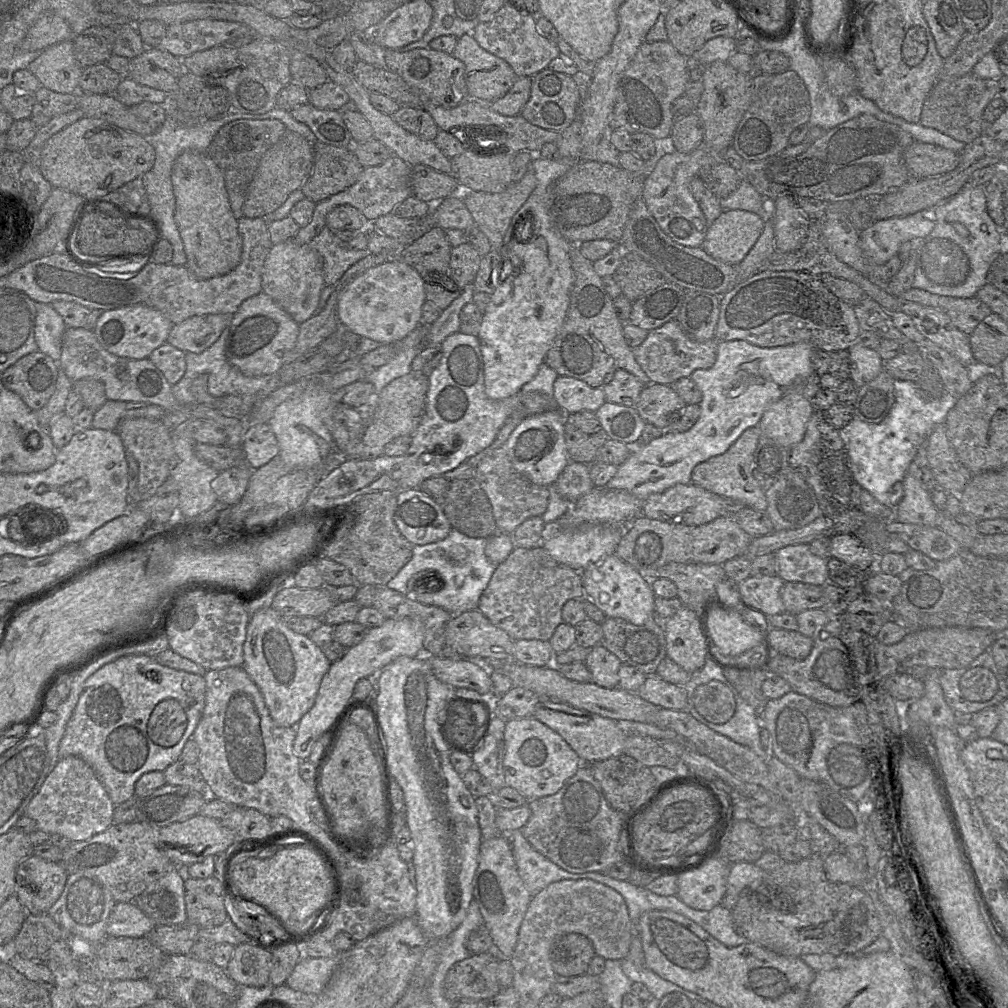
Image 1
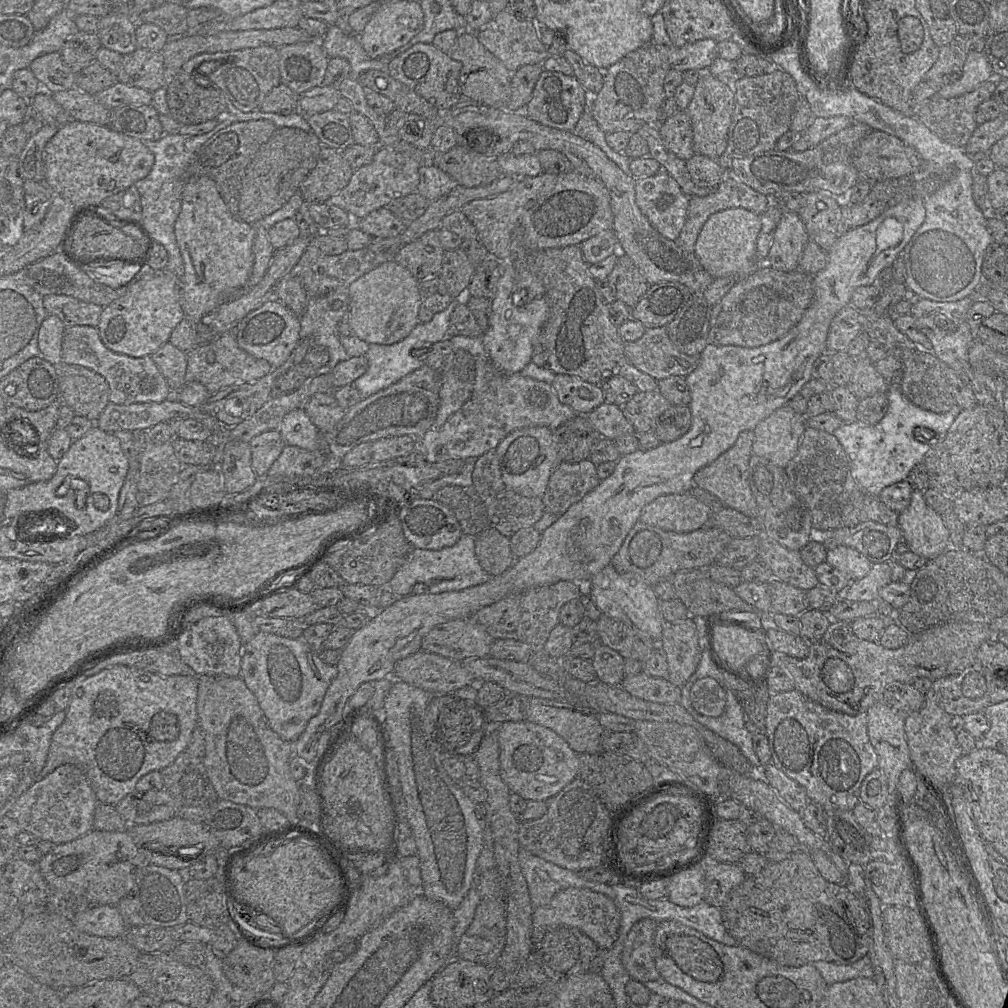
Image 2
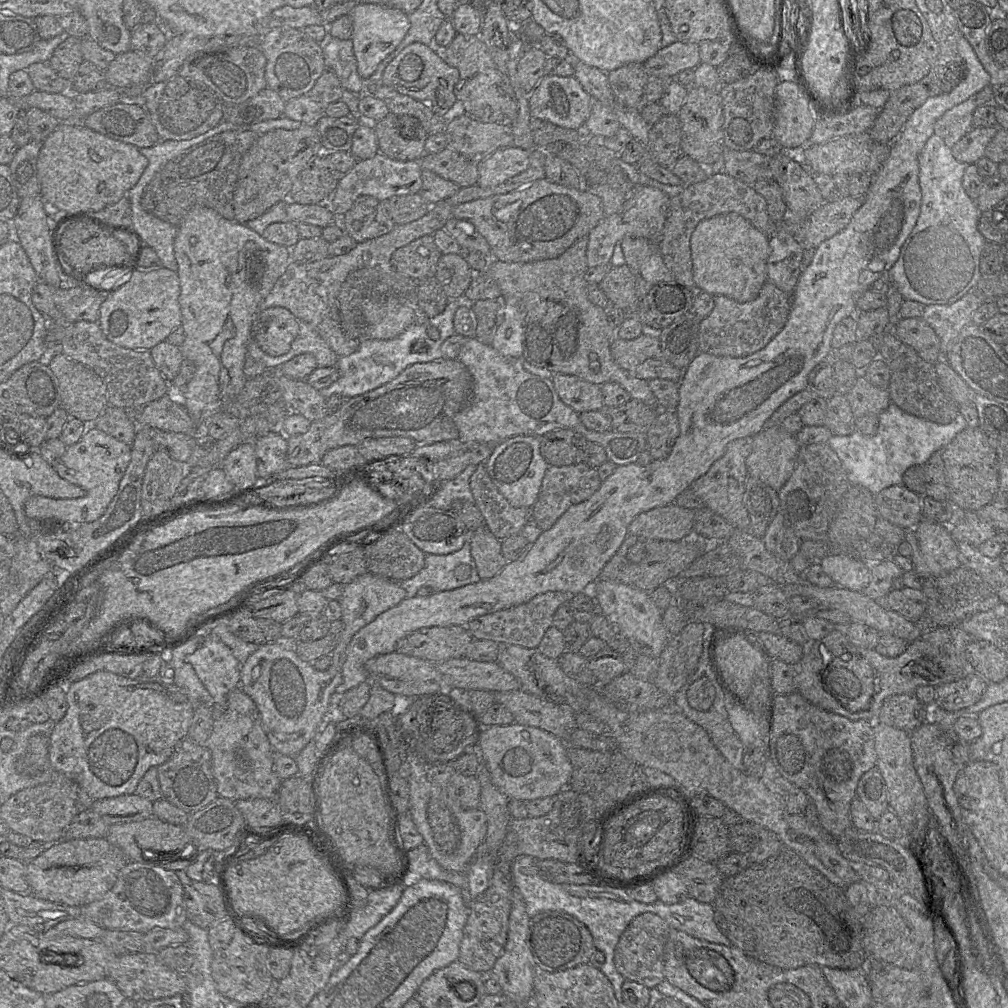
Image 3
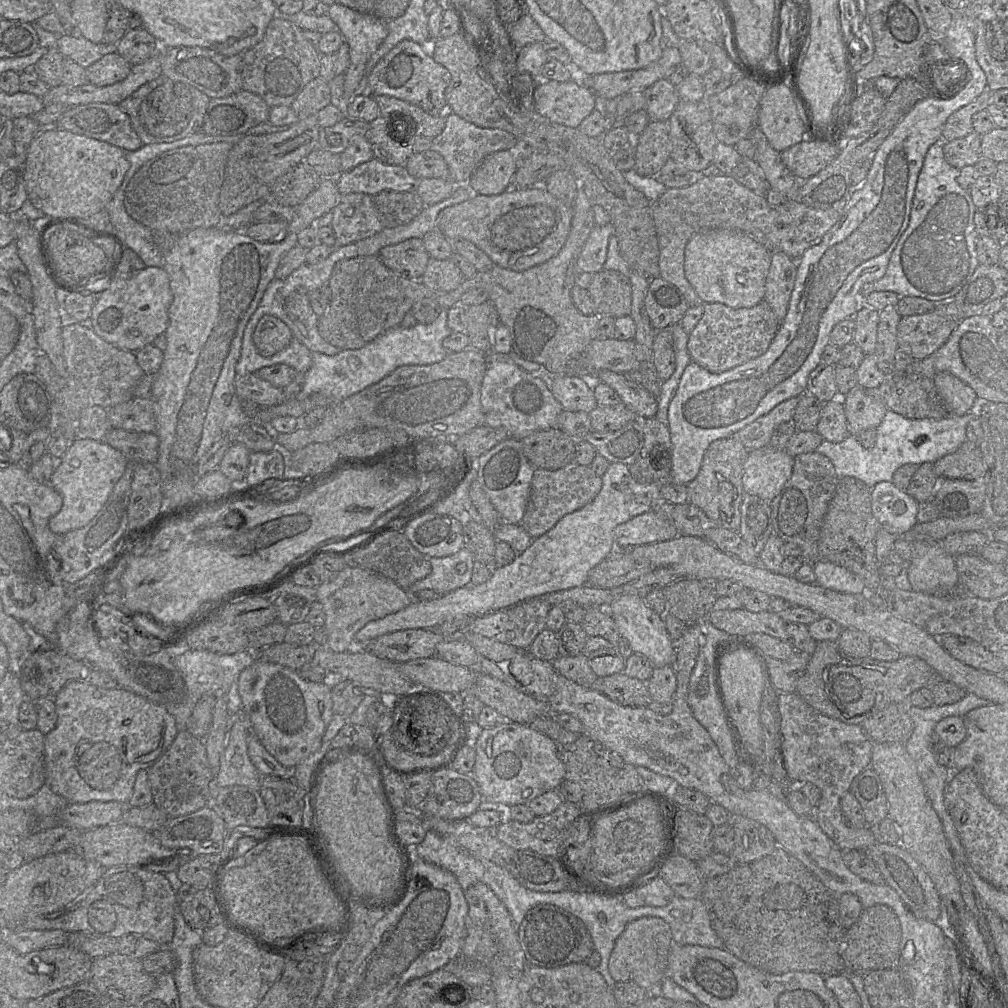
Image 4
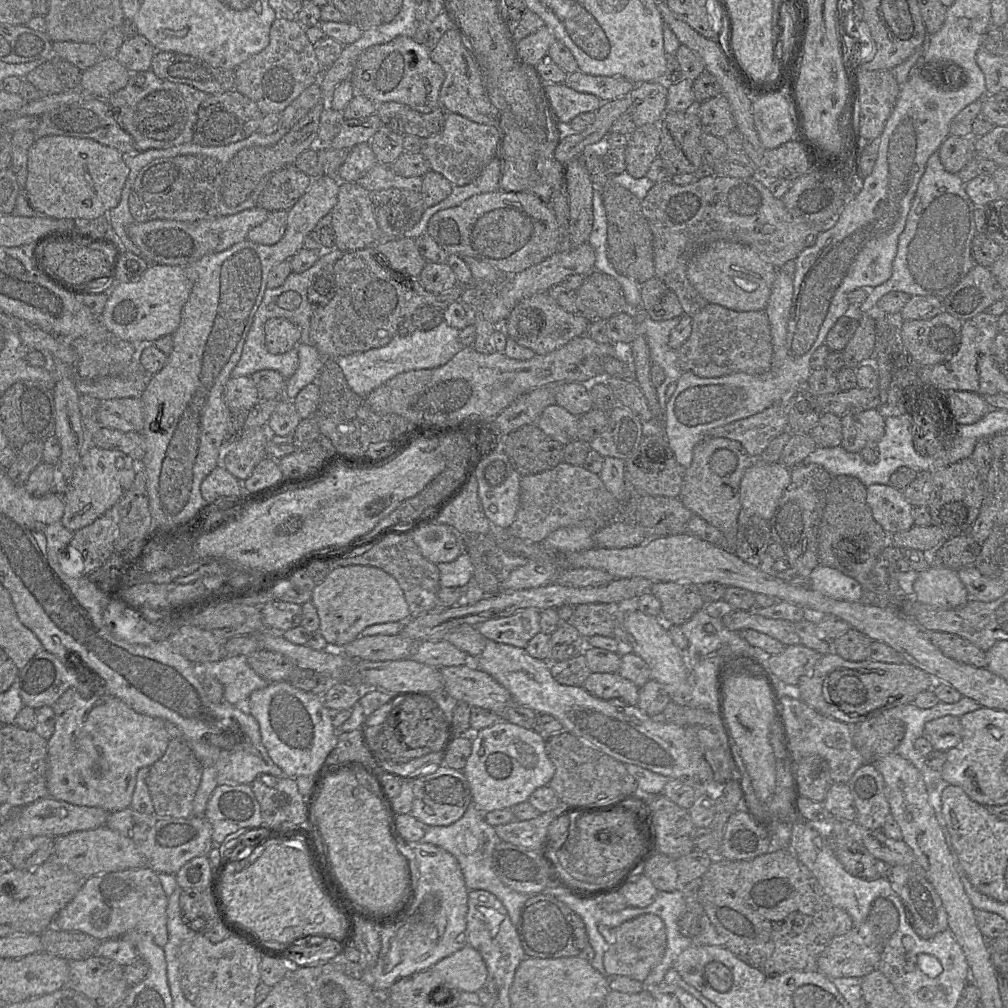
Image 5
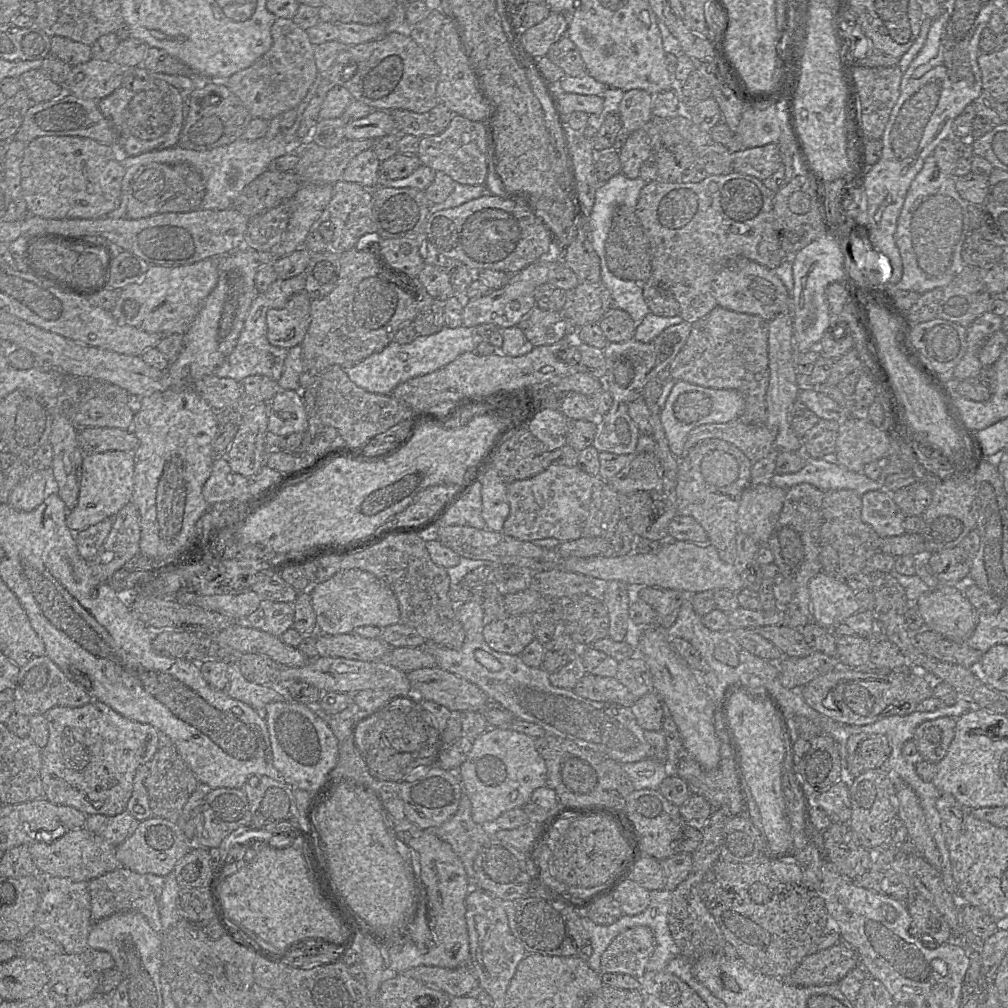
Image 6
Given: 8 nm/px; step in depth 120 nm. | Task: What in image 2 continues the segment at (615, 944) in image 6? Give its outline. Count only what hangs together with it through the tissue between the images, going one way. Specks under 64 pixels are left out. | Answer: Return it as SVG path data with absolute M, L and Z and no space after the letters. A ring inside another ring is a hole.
M643 918L630 929L621 961L631 979L645 983L660 978L653 958L654 936L658 922Z

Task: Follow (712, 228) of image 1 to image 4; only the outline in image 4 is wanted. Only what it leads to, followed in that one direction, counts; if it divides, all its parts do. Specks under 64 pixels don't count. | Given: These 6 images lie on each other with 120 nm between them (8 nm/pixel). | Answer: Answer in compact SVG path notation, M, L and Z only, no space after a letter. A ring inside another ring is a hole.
M710 229L694 234L685 247L684 272L703 303L751 308L764 299L771 253L743 232Z

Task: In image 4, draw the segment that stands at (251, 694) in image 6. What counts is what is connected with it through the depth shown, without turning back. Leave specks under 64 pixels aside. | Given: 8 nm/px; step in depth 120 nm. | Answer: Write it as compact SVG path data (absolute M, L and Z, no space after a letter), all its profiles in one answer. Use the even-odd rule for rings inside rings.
M180 648L173 651L173 663L183 678L185 695L180 702L165 704L175 718L178 730L185 730L196 703L204 695L226 696L231 686L238 681L240 673L256 661L255 653L244 650L234 654L218 654L207 650Z

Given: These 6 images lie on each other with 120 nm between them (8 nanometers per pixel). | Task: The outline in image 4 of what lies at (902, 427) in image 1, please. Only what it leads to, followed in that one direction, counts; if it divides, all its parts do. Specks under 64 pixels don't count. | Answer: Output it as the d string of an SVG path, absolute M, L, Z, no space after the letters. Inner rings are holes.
M888 409L876 428L876 442L872 448L863 447L858 437L849 435L837 443L823 440L815 451L830 459L838 478L852 476L872 489L879 482L892 482L896 470L905 464L935 463L955 452L967 440L966 426L974 417L975 409L962 416L949 414L943 419L910 419Z

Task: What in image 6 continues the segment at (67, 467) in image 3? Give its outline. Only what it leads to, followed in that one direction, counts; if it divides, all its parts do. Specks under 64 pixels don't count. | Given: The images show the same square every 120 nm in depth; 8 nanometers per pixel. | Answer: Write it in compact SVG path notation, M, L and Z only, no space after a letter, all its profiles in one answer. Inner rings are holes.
M106 451L84 455L82 477L76 506L68 510L66 524L74 533L115 516L131 501L134 490L134 457L125 451Z

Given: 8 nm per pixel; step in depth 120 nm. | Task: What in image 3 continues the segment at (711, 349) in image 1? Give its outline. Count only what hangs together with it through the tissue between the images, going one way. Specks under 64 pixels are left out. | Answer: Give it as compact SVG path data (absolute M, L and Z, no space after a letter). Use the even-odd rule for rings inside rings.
M647 329L647 332L632 340L616 337L611 343L610 352L616 364L631 375L647 381L669 379L677 382L679 387L682 370L665 358L656 332Z

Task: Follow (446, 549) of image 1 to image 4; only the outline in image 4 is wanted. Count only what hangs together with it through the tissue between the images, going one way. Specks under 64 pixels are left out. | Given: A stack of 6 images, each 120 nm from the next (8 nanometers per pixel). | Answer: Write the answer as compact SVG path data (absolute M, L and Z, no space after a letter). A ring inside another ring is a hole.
M465 546L450 556L430 557L428 560L431 564L431 573L408 588L407 594L410 598L416 599L418 592L423 589L447 594L471 584L475 559L472 552ZM461 562L467 565L467 570L462 575L458 574L455 569L456 565Z

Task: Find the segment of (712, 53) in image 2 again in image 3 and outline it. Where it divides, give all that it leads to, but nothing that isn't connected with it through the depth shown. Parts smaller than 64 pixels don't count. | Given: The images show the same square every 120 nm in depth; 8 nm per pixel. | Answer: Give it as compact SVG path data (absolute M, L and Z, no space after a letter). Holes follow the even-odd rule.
M676 41L661 48L644 62L650 78L674 78L685 69L695 69L701 64L698 43Z

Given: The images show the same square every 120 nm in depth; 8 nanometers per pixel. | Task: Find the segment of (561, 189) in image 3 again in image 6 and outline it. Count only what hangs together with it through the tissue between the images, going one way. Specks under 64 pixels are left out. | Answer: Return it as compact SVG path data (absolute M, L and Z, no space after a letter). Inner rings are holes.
M489 193L458 207L428 215L424 233L439 253L447 259L461 261L474 273L490 269L512 275L539 259L555 254L552 233L525 202L515 202Z

